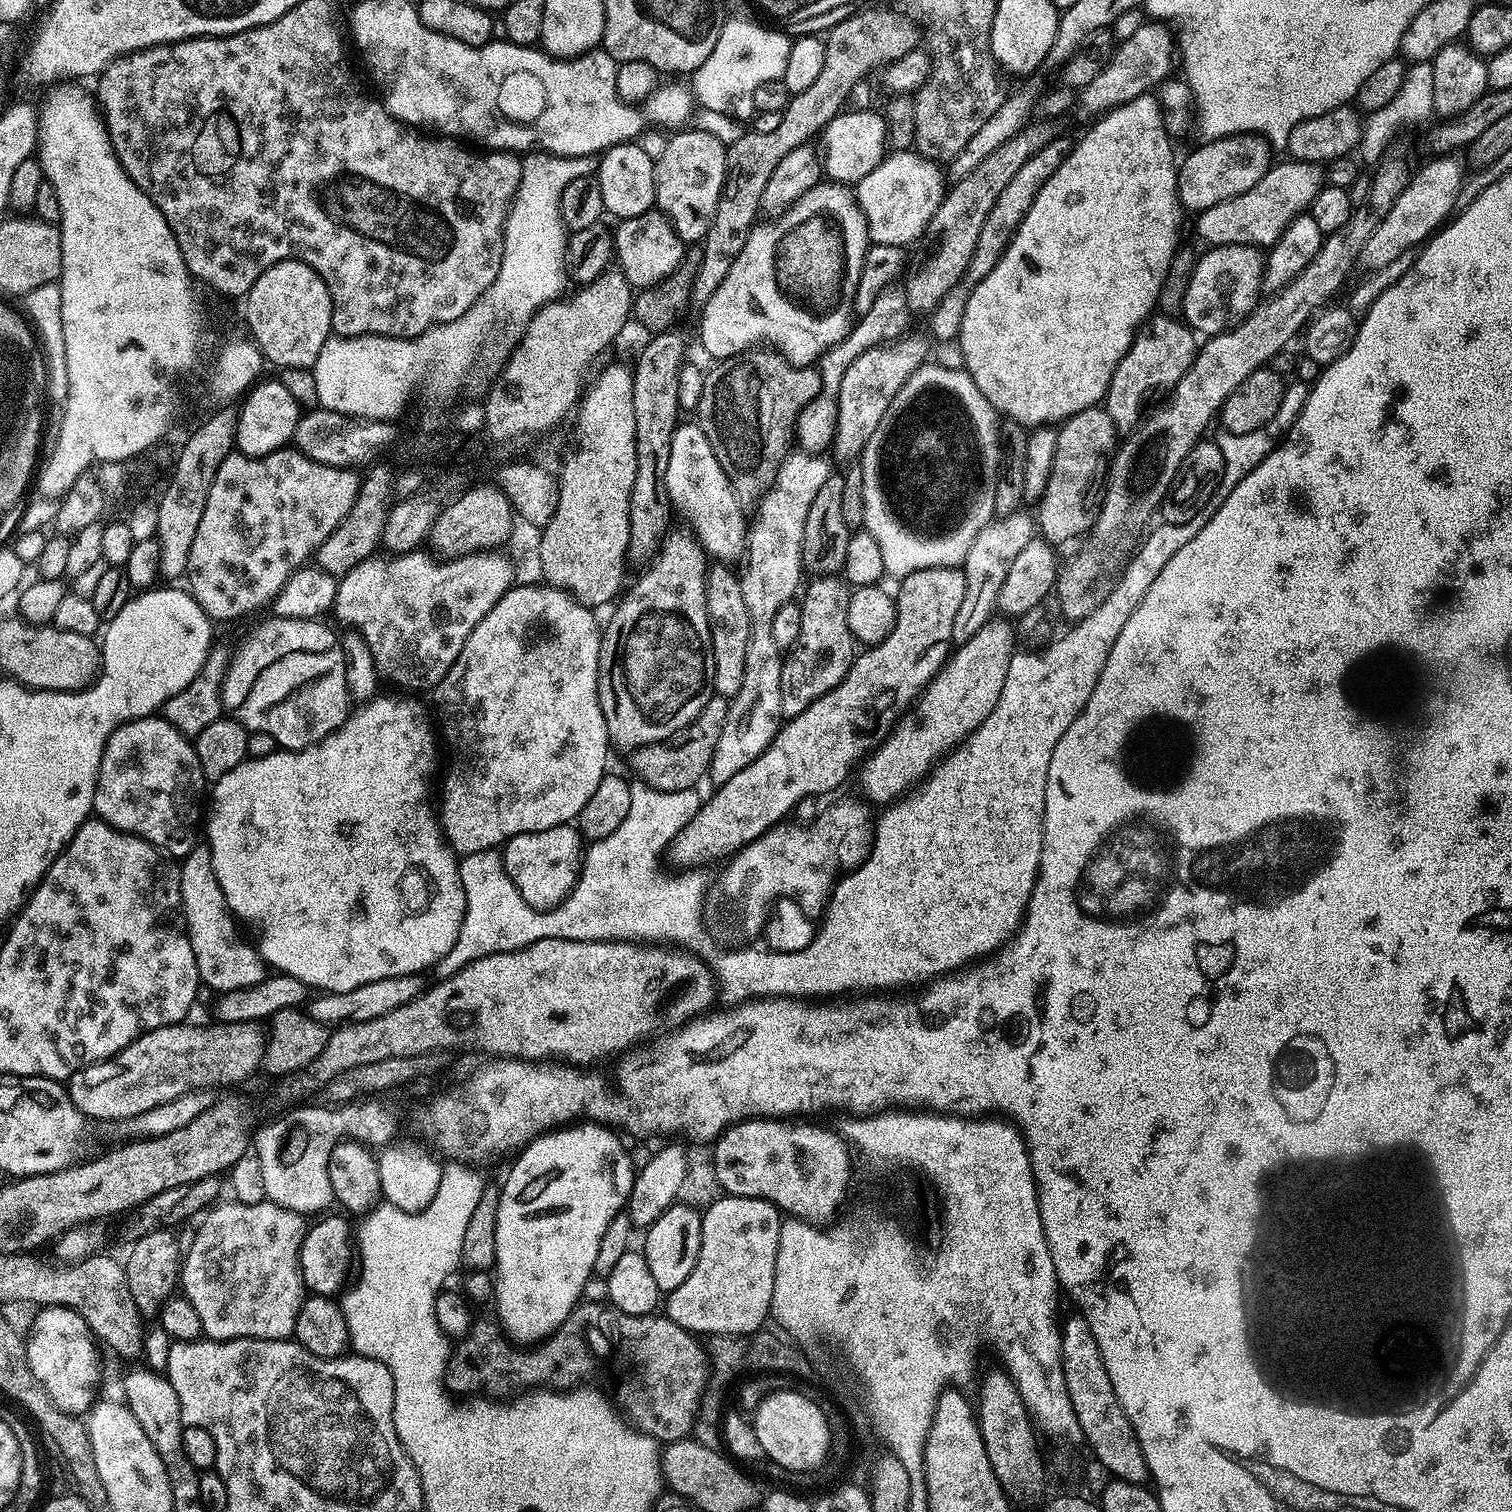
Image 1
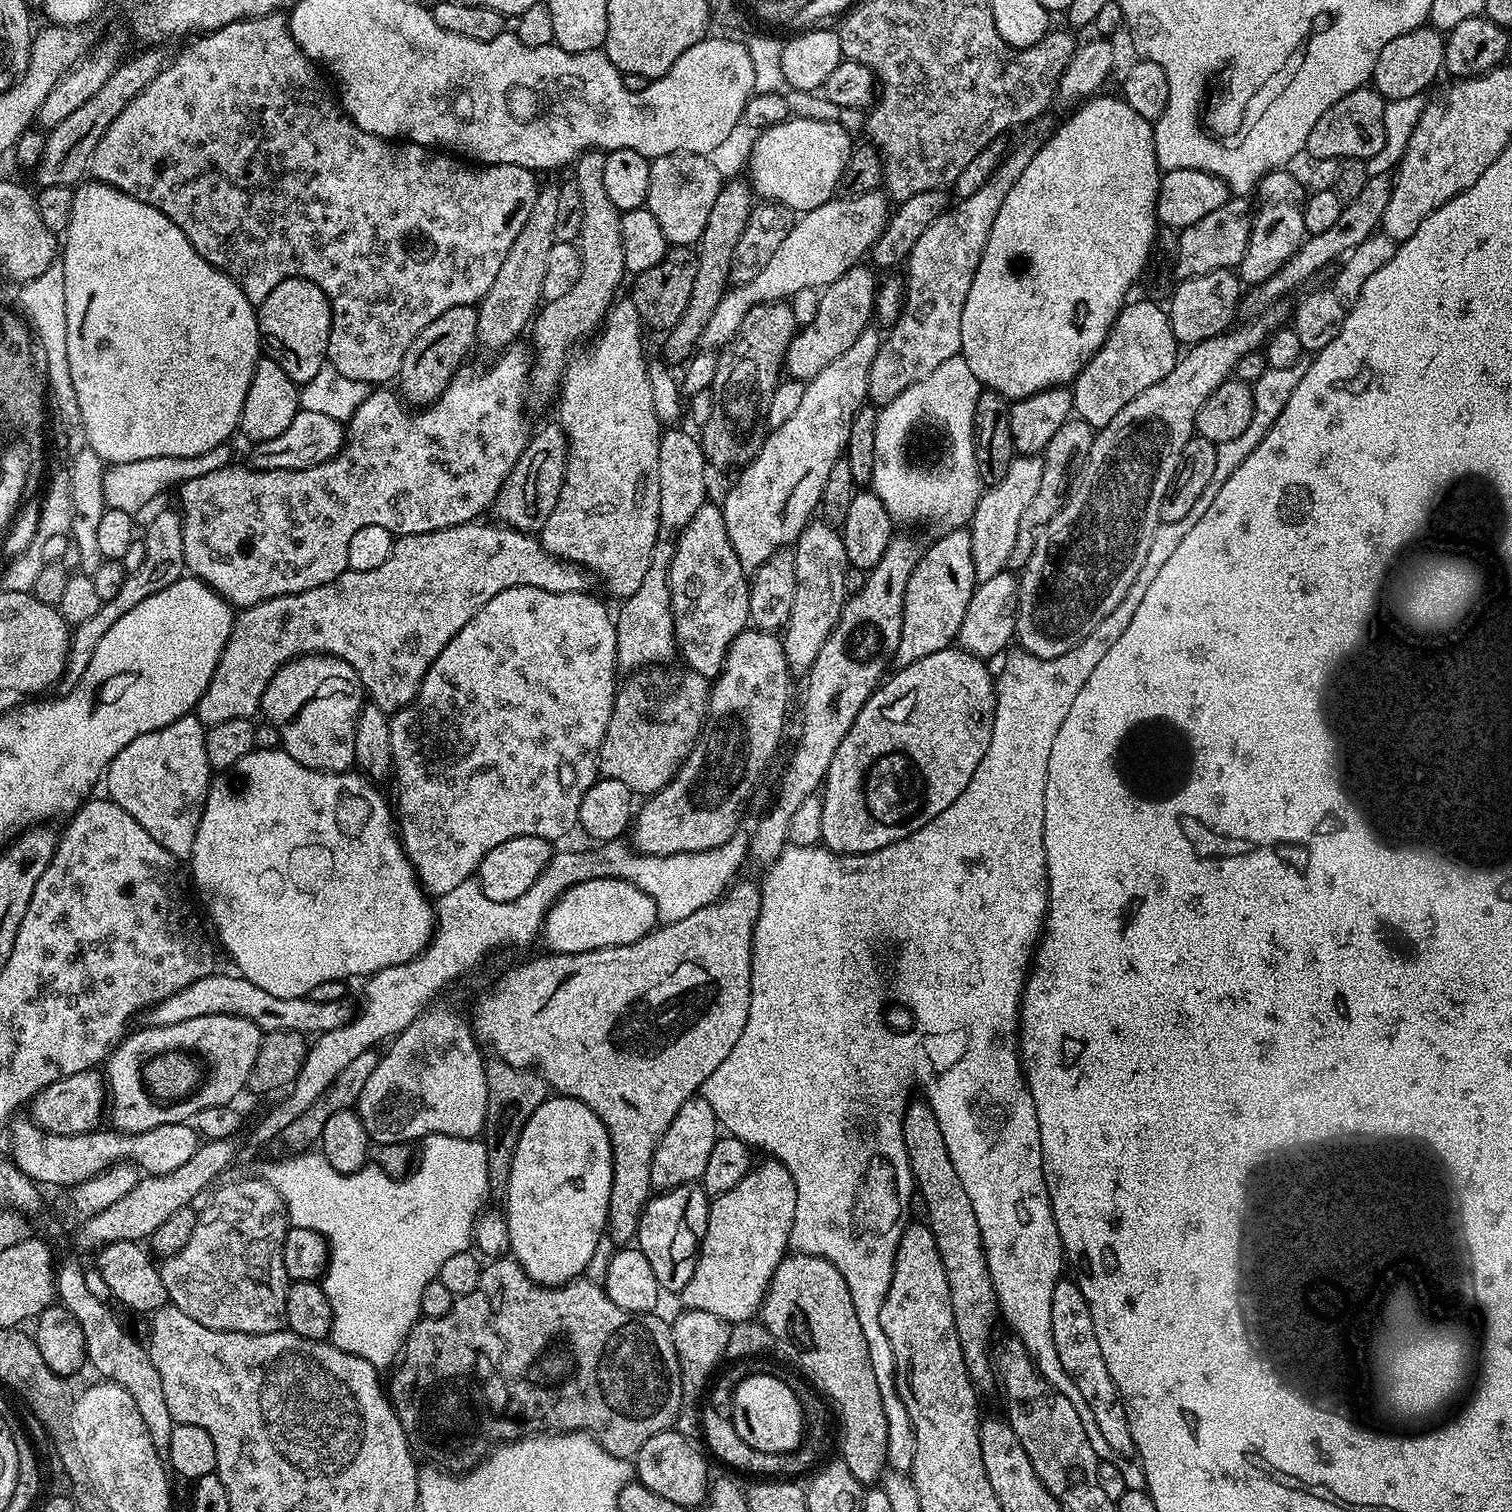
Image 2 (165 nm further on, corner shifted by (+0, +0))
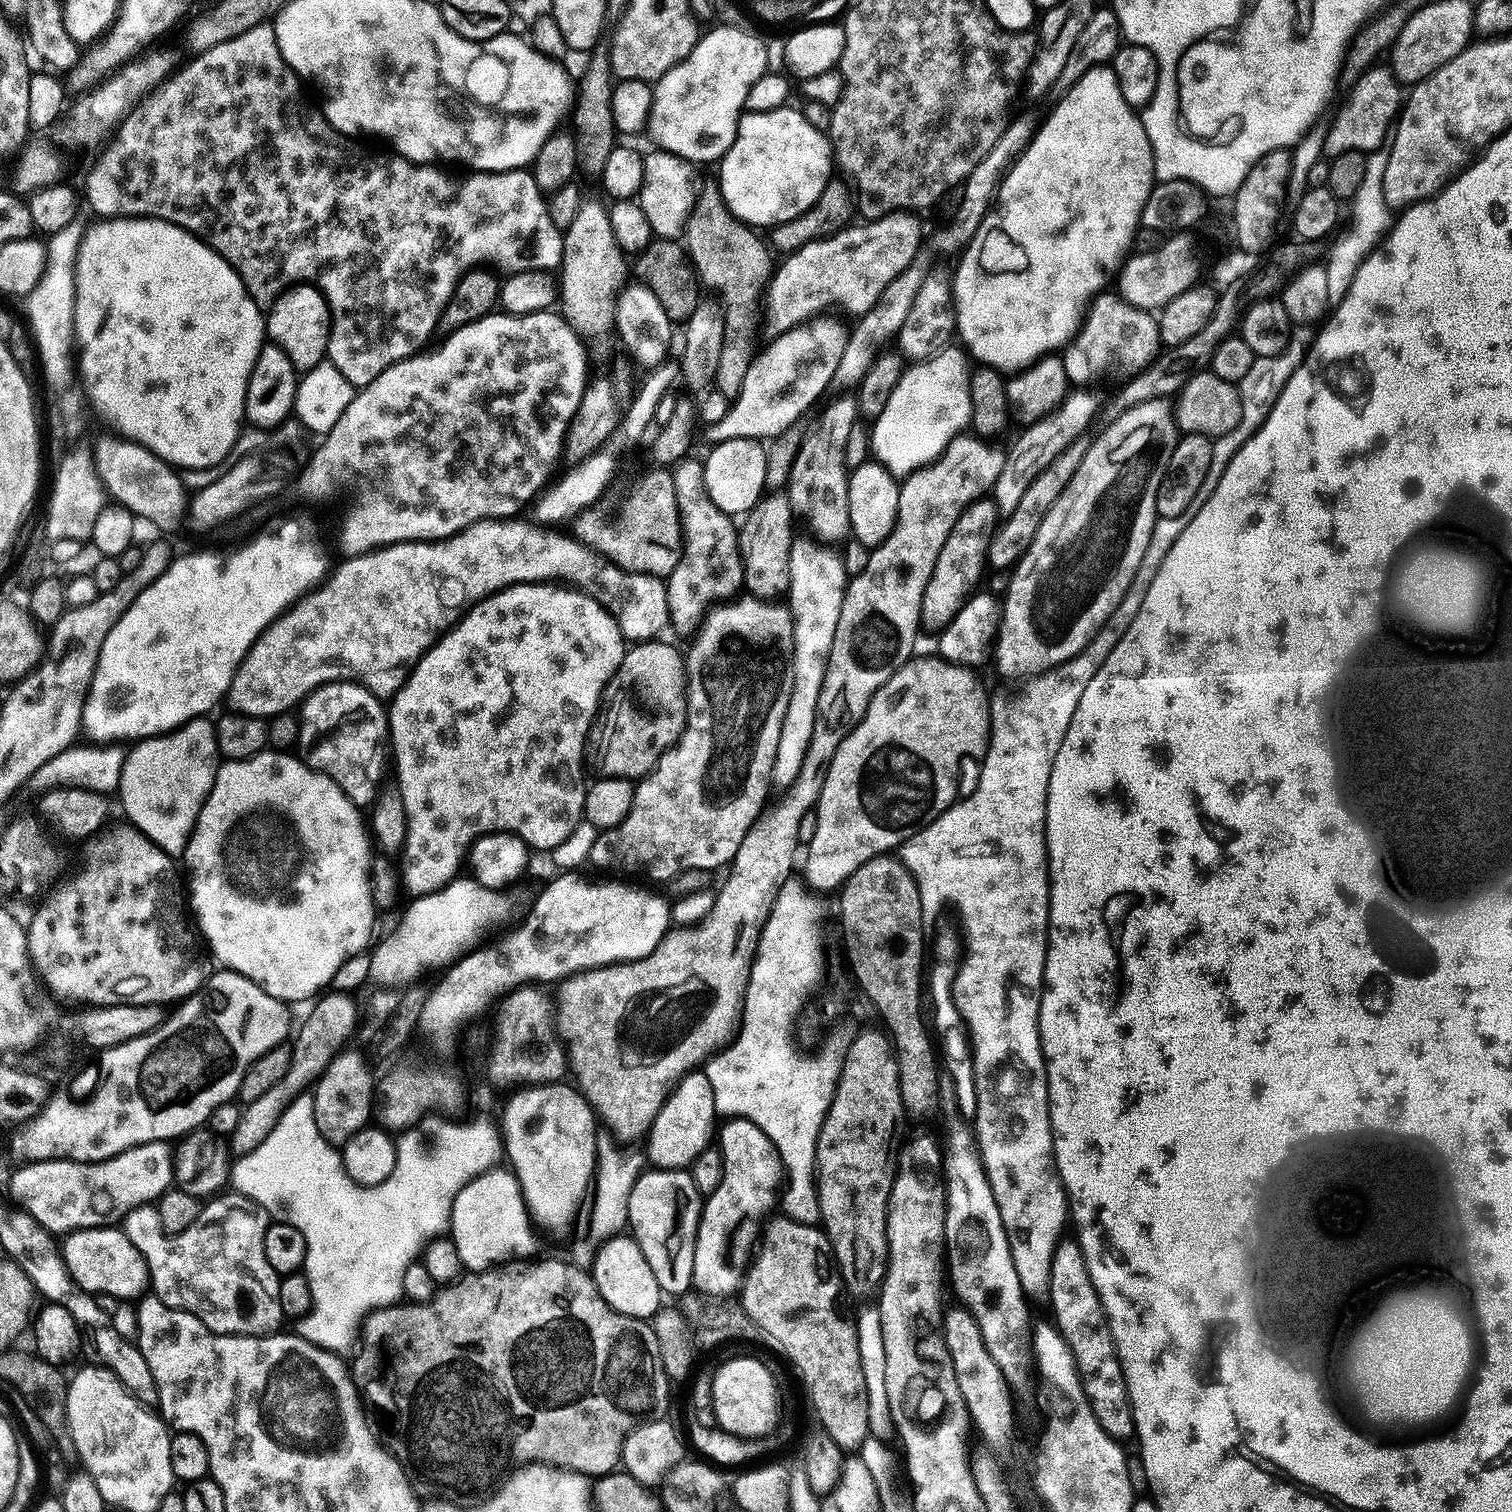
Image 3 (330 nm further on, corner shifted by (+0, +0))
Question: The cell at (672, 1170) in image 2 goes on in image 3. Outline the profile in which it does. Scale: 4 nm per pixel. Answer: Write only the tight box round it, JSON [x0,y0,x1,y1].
[646,1071,718,1169]

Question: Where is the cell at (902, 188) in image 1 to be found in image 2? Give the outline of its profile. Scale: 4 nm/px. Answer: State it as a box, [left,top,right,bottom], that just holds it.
[699,191,890,351]

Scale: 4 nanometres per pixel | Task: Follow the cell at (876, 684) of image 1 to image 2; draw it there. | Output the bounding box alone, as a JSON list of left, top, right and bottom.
[895,527,977,666]

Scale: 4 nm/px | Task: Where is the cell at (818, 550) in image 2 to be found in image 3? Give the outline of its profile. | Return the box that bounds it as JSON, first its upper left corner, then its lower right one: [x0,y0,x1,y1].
[786,395,858,542]

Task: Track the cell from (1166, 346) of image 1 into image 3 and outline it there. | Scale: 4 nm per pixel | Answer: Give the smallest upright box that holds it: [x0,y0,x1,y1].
[1062,290,1161,386]

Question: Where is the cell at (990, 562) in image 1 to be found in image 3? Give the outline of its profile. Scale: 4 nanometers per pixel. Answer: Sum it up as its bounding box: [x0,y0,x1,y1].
[991,390,1102,513]

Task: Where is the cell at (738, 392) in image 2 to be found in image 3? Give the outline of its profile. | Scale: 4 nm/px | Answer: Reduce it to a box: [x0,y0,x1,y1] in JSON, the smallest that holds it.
[682,178,774,398]

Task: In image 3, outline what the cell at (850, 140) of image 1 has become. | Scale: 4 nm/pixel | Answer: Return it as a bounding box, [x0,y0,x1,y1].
[718,106,834,226]

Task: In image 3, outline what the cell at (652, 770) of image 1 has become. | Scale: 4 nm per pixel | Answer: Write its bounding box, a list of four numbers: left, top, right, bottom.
[596,638,688,781]

